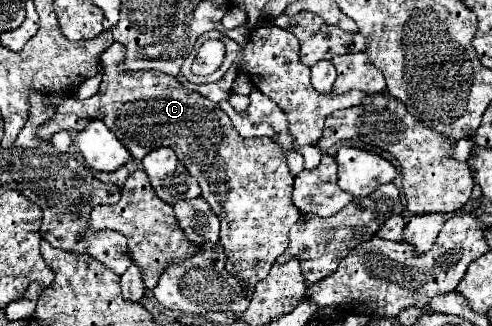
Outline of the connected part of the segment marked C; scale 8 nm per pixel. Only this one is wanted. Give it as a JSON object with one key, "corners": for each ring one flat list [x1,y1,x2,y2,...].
{"corners":[[112,43,100,55,104,75,98,93,84,101,70,97,64,103,60,103,52,119,46,119,46,123,42,123,36,129,38,139,50,141,50,137,58,131,80,131,84,129,86,121,100,119,108,125,110,131,116,133,116,137,124,143,124,147,130,151,132,159,136,161,146,157,156,147,172,147,180,163,190,171,192,177,198,179,202,197,210,203,212,211,220,219,220,245,226,251,226,269,238,275,242,283,248,287,248,293,252,293,254,285,268,275,270,267,288,247,288,231,300,219,300,209,294,207,290,199,294,177,286,165,280,145,270,141,270,137,252,137,252,139,240,137,238,131,232,127,228,115,214,101,206,99,204,95,198,95,196,91,184,89,178,83,178,79,172,75,156,73,156,71,140,71,140,73,124,71,124,67,120,67,122,61,124,61,124,47,120,43]]}

